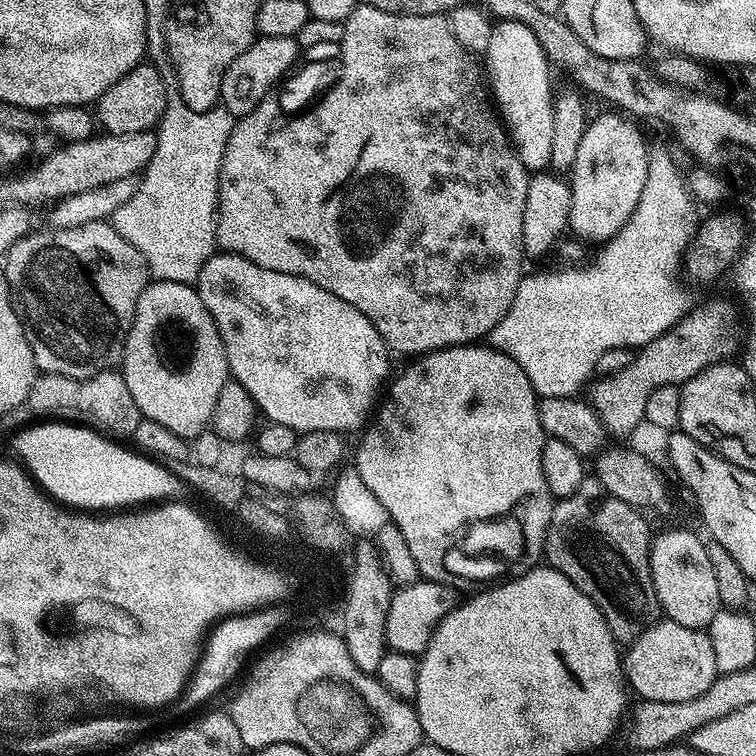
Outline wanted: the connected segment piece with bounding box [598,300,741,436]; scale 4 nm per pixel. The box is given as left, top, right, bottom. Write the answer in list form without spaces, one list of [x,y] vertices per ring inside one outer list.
[[[716,300],[713,304],[700,304],[691,312],[692,309],[675,326],[639,349],[625,369],[599,381],[598,420],[611,435],[613,432],[616,436],[628,436],[645,423],[646,401],[658,386],[685,384],[694,374],[735,357],[732,355],[736,347],[737,352],[741,347],[735,306],[728,300]]]

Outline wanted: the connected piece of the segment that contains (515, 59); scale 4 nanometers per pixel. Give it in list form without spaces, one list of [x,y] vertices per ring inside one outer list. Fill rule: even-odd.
[[[500,20],[490,34],[486,59],[490,96],[498,109],[508,139],[512,141],[513,150],[529,173],[547,169],[552,163],[554,150],[553,69],[548,55],[528,24],[520,20]]]

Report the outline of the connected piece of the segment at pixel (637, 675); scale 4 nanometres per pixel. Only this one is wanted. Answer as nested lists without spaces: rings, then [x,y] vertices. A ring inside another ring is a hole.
[[[661,618],[627,645],[622,656],[624,678],[641,700],[654,702],[690,702],[698,694],[706,694],[716,681],[714,646],[710,646],[707,631],[690,626],[678,626],[678,622]]]

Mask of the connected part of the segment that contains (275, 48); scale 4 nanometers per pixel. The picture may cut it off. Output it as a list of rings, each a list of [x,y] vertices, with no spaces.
[[[260,36],[226,70],[220,87],[220,104],[233,118],[250,114],[261,107],[272,87],[275,89],[297,67],[296,55],[301,55],[302,49],[296,45],[296,37],[270,38]]]

